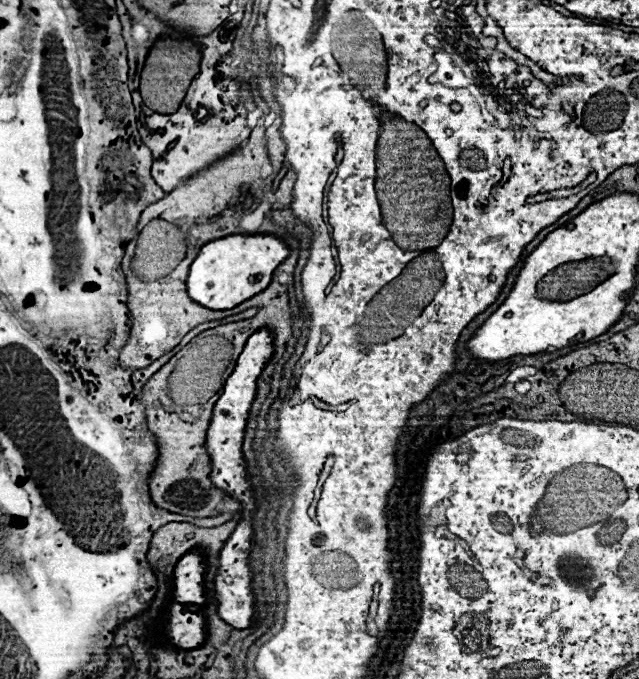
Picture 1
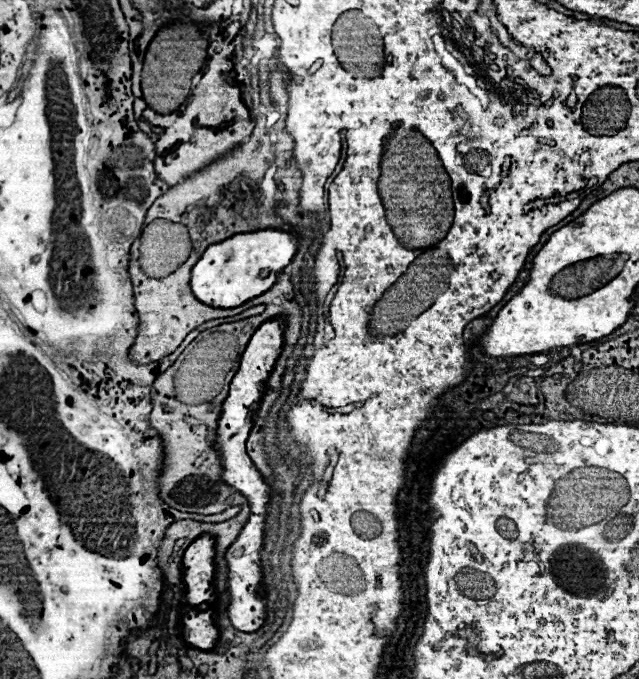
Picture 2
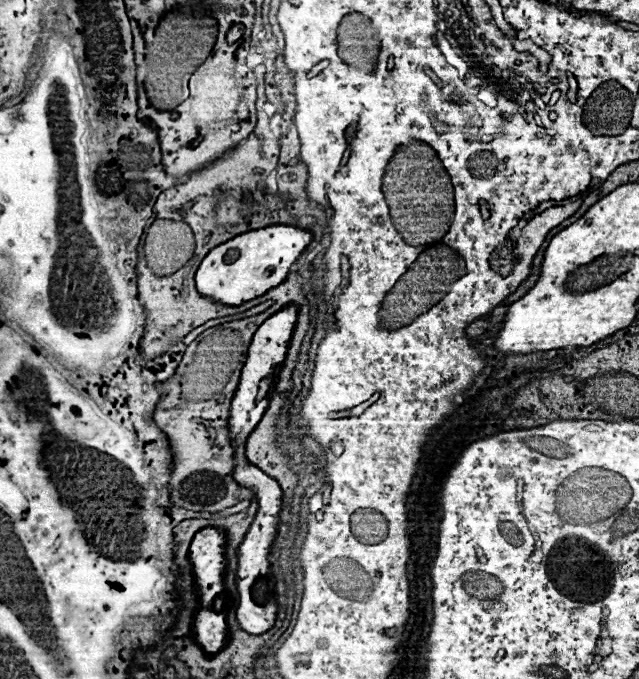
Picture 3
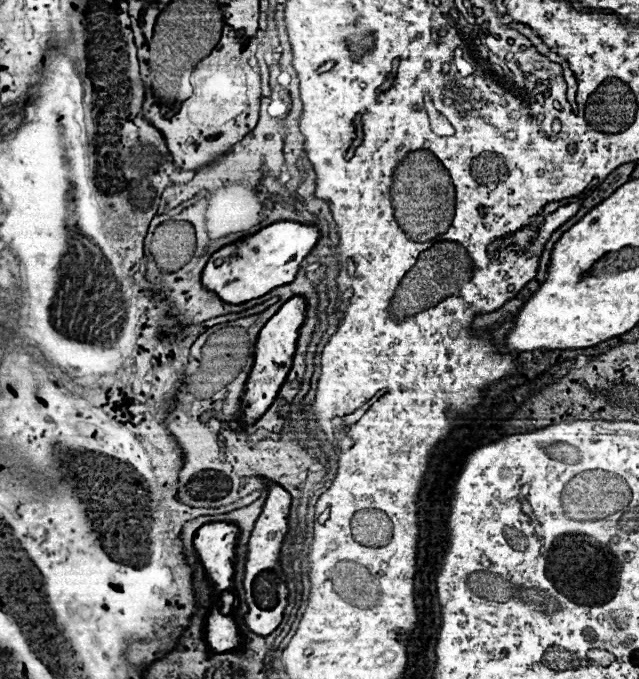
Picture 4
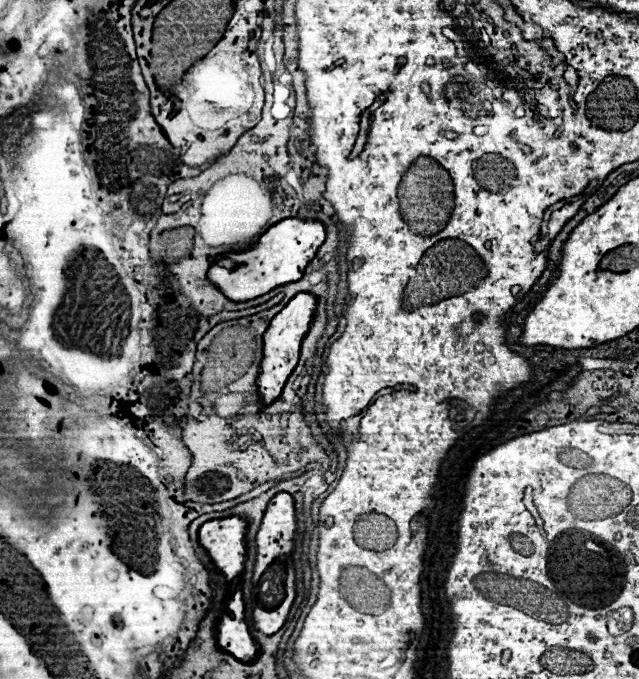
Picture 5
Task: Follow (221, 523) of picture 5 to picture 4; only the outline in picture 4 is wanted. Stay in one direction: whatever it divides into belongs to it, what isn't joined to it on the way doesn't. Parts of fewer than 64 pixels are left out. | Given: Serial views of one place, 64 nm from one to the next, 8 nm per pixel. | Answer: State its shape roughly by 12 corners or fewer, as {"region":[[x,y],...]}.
{"region":[[208,522],[194,548],[212,582],[232,582],[236,524]]}

